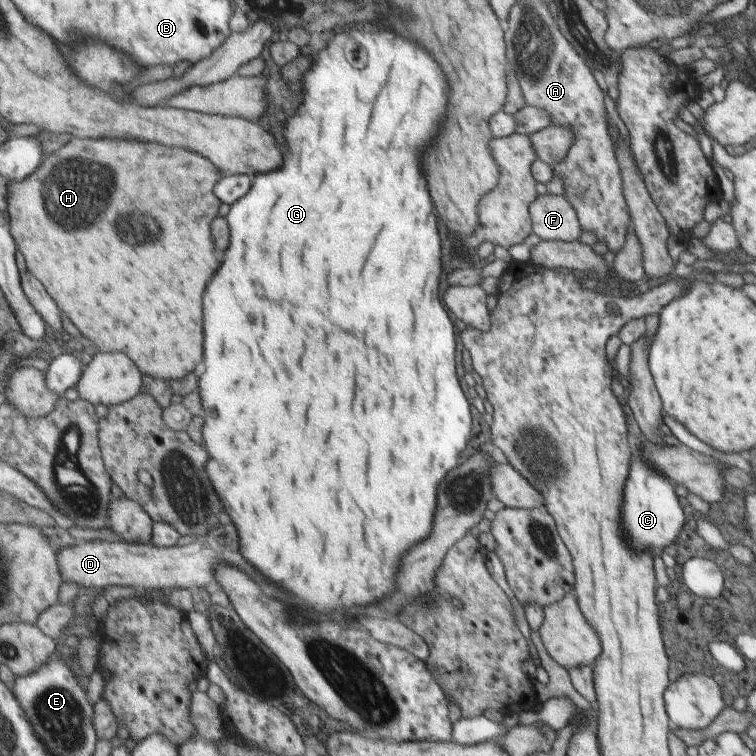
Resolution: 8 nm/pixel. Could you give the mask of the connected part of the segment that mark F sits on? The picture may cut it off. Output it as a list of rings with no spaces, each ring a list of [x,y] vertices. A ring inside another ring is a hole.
[[[564,194],[537,196],[528,216],[534,234],[540,241],[578,241],[581,229],[573,206]]]

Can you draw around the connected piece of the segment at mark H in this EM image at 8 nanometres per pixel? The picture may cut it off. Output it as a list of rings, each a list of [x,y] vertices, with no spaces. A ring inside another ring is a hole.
[[[74,137],[61,150],[45,156],[41,166],[29,178],[9,182],[9,194],[7,194],[9,196],[9,200],[7,200],[9,210],[7,212],[9,212],[9,220],[11,220],[11,234],[14,236],[19,252],[26,260],[27,271],[43,282],[47,292],[57,302],[61,311],[69,317],[69,321],[100,351],[122,353],[129,356],[144,376],[163,378],[163,380],[170,382],[184,380],[189,374],[193,374],[195,368],[203,362],[203,316],[205,316],[203,314],[203,294],[205,294],[207,284],[211,282],[213,272],[219,268],[219,262],[215,258],[213,238],[211,238],[211,220],[218,216],[217,210],[221,204],[213,196],[211,188],[219,178],[221,178],[219,170],[203,154],[183,150],[183,148],[169,148],[169,146],[157,144],[157,140],[139,140],[139,138],[107,140]],[[113,186],[115,186],[115,194],[113,194],[109,208],[107,208],[107,190]]]

